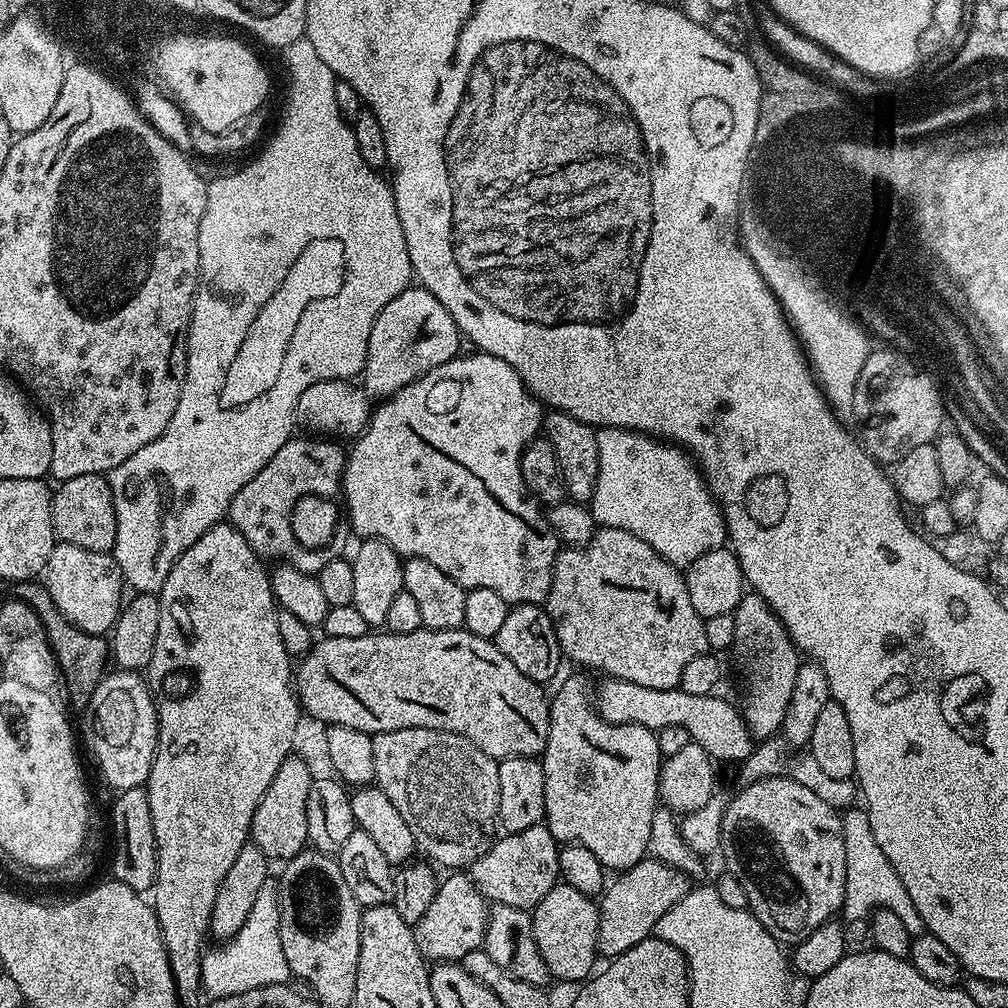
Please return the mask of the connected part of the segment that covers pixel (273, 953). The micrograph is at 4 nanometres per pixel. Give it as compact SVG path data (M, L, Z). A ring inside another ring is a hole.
M269 882L258 890L258 898L250 910L250 918L246 918L246 924L238 934L234 934L232 940L227 941L220 948L209 947L204 954L202 962L202 988L209 997L219 998L230 994L242 994L246 990L254 990L258 986L270 986L271 984L289 983L290 973L286 954L282 954L282 938L280 937L280 898L275 883Z

